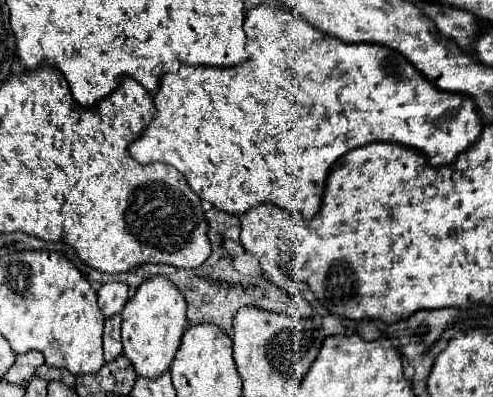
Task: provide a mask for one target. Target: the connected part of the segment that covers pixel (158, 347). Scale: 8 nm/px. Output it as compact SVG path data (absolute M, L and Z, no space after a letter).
M166 276L150 278L140 284L136 294L126 302L122 310L122 344L124 354L130 358L138 376L158 378L166 372L180 346L180 338L188 324L184 294Z

